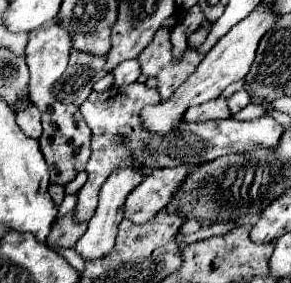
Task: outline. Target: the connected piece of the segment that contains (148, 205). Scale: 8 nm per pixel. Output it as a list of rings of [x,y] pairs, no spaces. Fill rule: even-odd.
[[[183,165],[175,169],[155,169],[153,173],[149,173],[145,181],[129,193],[125,201],[125,219],[133,219],[135,223],[147,223],[161,207],[165,207],[171,201],[171,197],[183,185],[187,175],[189,175],[189,167],[183,167]]]

